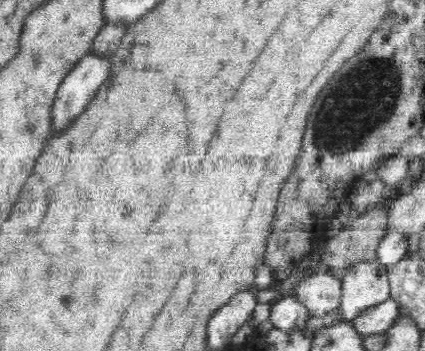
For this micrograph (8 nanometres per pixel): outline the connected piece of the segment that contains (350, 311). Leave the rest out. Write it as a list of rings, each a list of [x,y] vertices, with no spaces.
[[[377,259],[353,262],[342,278],[341,321],[352,322],[365,310],[389,298],[388,267]]]

